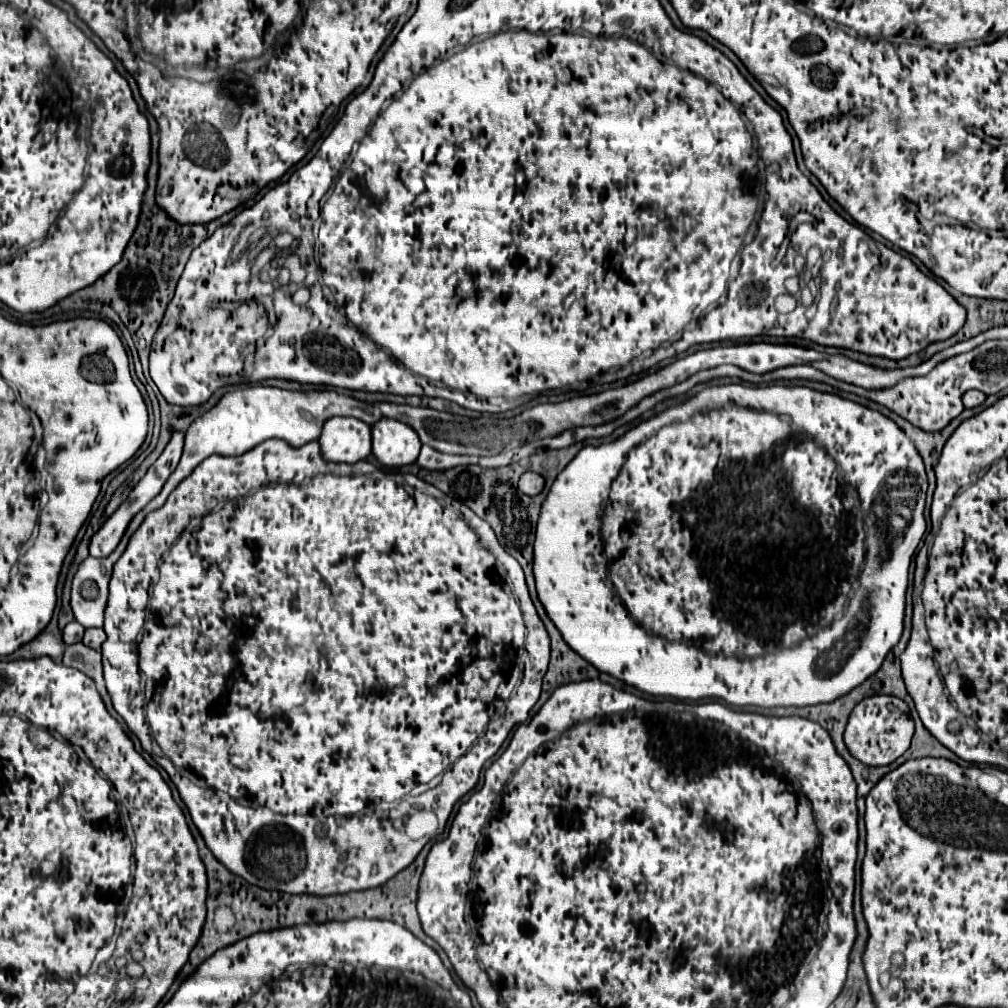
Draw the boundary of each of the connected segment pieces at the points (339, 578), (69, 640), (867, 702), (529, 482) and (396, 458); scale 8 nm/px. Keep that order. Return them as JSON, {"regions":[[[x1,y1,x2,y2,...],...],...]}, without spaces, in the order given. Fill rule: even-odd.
{"regions":[[[268,439,268,441,262,441,260,445,256,445,254,449,246,451,240,457,220,457,220,455,206,457,192,471,192,475,186,477,172,491,172,495,168,497,168,501,164,503,164,507,158,509,158,511,154,511,154,513,148,513,146,519,144,519,144,523,140,525,140,529,132,535,126,551,122,553,122,559,118,559,118,563,114,565,114,575,110,579,110,603,106,607,106,621,104,621,104,631,106,631,108,639,102,643,102,663,104,663,106,689,110,693,110,699,112,699,112,705,116,709,116,713,126,721,126,725,130,727,130,731,140,739,142,749,146,749,148,753,152,753,152,745,156,741,160,745,162,753,174,763,176,771,180,773,180,779,178,781,174,779,172,783,176,785,182,801,186,803,186,807,188,807,188,811,192,815,192,821,198,827,198,831,202,833,206,845,210,847,210,851,214,853,214,857,222,865,228,867,228,871,234,871,236,875,240,875,248,883,260,885,262,889,276,889,276,891,286,891,286,893,292,893,292,895,298,895,298,893,308,893,308,895,338,895,338,893,364,891,364,889,372,889,372,887,384,885,390,877,394,877,404,867,408,867,416,859,416,855,422,851,422,847,426,845,426,839,410,839,406,835,406,831,417,831,417,828,421,825,421,820,429,821,429,814,432,814,432,805,434,803,436,805,436,817,438,817,438,821,440,821,440,825,444,829,454,803,460,797,464,797,468,791,472,791,474,785,478,783,478,777,480,777,480,771,482,771,484,763,490,757,496,755,496,751,502,747,502,743,508,737,508,733,512,731,512,727,518,725,518,723,524,723,528,719,530,709,534,707,534,703,540,697,540,687,542,687,542,677,540,675,546,673,546,671,522,671,522,667,520,667,520,655,526,649,526,653,528,653,528,667,534,667,534,663,530,663,530,651,534,651,534,647,538,647,538,639,542,639,542,667,546,667,546,629,544,629,542,619,536,613,536,607,534,607,530,595,528,595,528,586,526,581,524,581,522,567,518,565,518,561,507,551,492,551,492,555,496,557,494,559,490,555,490,551,486,551,486,547,482,547,482,541,478,537,478,527,482,527,478,523,478,519,482,518,474,513,474,523,468,525,468,521,466,521,466,511,468,509,470,508,464,505,462,501,450,499,448,495,444,495,436,487,420,481,414,475,384,473,384,471,372,467,368,461,360,461,356,465,328,463,328,461,322,459,318,441,308,443,308,445,300,447,300,449,294,449,294,447,290,447,288,443,284,443,280,439],[140,671,146,675,144,689,140,689],[518,679,520,679,520,695,512,695,514,687,518,685],[382,801,386,801,386,803,398,801,393,807,393,817,408,816,405,820,406,831,404,831,404,827,394,827,390,811,376,811,374,809]],[[76,621,68,623,64,627,64,631,62,631,62,639,64,639,66,645,72,645,72,643,82,641,82,635,84,635,84,627,80,623,76,623]],[[872,695,862,699,862,703,854,707,846,725,844,743,850,749,850,753,862,763,872,767,888,765,896,761,910,747,912,733,914,733,914,721,910,717,908,705,902,699,888,695]],[[528,471,528,473,522,475,518,487,520,487,524,493,528,493,528,495,538,495,538,493,544,489,544,479,542,479,538,473]],[[380,419,372,425,372,453,384,467,412,465,420,453,420,439,414,429,396,419]]]}

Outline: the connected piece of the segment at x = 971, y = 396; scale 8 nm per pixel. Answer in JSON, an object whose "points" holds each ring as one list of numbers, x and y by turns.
{"points":[[966,391,962,401,964,401,966,409,974,409,974,407,978,407,978,405,982,405,986,401,986,395,982,391]]}

